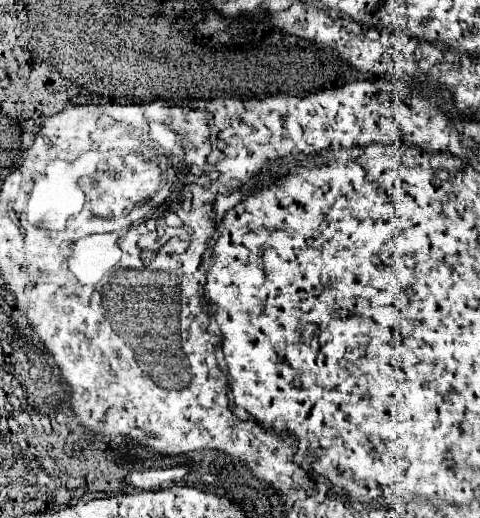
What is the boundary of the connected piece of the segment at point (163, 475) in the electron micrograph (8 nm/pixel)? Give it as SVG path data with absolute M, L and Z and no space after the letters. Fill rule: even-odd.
M176 465L173 468L166 469L147 469L147 470L134 470L128 473L124 478L126 484L131 485L142 490L158 490L180 483L188 474L189 467L185 465Z

